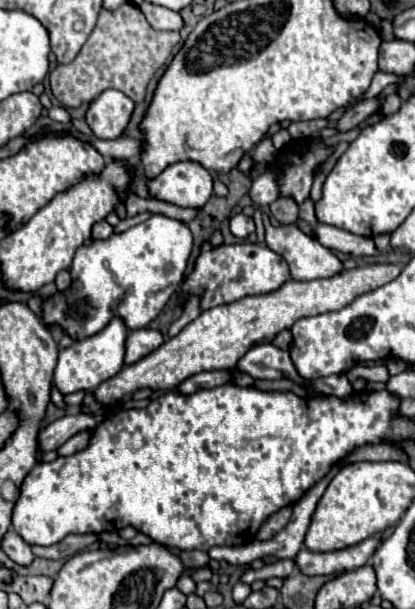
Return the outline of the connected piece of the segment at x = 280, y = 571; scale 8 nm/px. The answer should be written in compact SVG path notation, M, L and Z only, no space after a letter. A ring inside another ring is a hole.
M278 560L274 564L266 564L264 568L260 570L246 570L244 576L242 576L242 582L246 584L252 584L254 580L268 580L272 576L280 576L280 578L286 578L294 572L294 564L292 560Z

